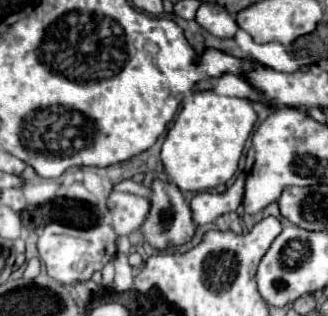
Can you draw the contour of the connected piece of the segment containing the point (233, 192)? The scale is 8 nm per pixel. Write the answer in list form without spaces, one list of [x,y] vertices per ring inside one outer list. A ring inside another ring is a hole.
[[[245,172],[240,173],[225,194],[217,194],[217,192],[195,194],[189,202],[191,212],[193,212],[193,222],[211,224],[217,216],[231,210],[236,211],[243,200],[246,176]]]

